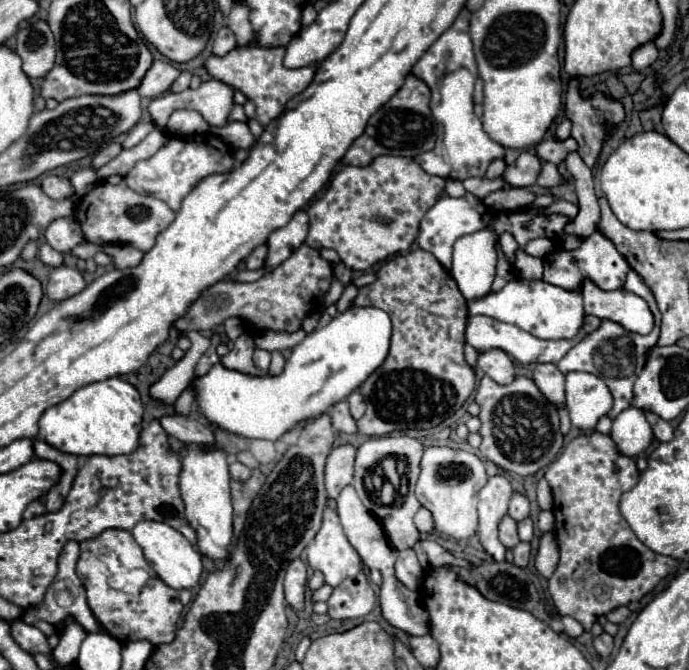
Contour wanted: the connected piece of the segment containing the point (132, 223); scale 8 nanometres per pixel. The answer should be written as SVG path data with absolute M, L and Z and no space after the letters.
M121 180L119 184L99 182L93 190L89 190L79 200L75 218L79 220L87 242L99 246L131 244L141 252L147 252L151 250L151 246L155 246L157 234L163 232L175 220L175 212L163 200L149 194L137 194L125 184L125 180Z

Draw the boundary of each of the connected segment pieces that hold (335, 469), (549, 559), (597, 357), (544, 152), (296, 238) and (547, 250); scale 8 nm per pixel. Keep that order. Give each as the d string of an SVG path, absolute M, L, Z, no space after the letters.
M343 444L331 450L325 464L325 488L329 498L337 498L339 492L351 484L353 480L353 462L355 462L355 446Z
M547 532L539 544L539 552L535 556L535 568L541 576L551 578L557 564L559 564L559 546L555 542L553 532Z
M631 270L631 272L627 274L627 280L625 280L625 286L623 286L623 288L625 288L627 292L633 292L633 294L641 296L641 298L649 304L649 308L651 308L651 312L653 312L653 316L655 316L655 328L653 328L653 332L649 332L647 336L641 336L641 334L633 334L633 332L623 330L623 328L621 328L619 324L615 324L615 322L603 322L603 324L599 326L599 330L595 330L593 334L589 334L587 338L583 338L575 348L571 348L571 350L567 352L567 356L563 356L561 362L557 364L563 374L567 374L567 372L589 372L589 374L599 376L599 378L607 384L607 388L609 388L611 394L613 394L613 408L611 408L609 414L607 414L609 418L615 418L621 410L625 410L625 408L631 406L635 378L639 376L639 370L643 370L643 366L645 366L645 352L657 344L659 324L661 324L661 312L659 312L659 308L657 308L657 304L655 304L655 298L653 298L651 290L647 288L647 284L643 282L643 278L641 278L637 272Z
M549 138L543 140L541 144L537 144L535 152L543 162L555 162L561 164L569 152L575 152L579 146L575 146L575 138L567 138L567 140L557 140L557 138Z
M299 210L291 222L279 230L273 230L267 238L267 262L263 264L263 268L275 270L275 266L279 266L283 260L287 260L291 256L293 250L297 250L309 232L309 218L305 210Z
M533 238L533 240L525 246L525 252L531 254L531 256L537 256L537 258L545 258L545 256L549 256L553 250L555 250L555 244L553 244L549 238Z

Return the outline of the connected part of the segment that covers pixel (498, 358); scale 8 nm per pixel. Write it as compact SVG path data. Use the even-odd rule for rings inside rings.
M489 350L489 352L481 354L477 360L477 366L497 384L507 384L507 382L513 382L513 378L515 378L513 362L509 360L509 356L503 350Z

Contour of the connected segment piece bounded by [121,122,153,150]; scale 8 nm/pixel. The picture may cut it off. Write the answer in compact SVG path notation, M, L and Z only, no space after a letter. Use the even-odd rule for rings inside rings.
M139 122L129 134L127 134L127 138L123 140L123 150L129 150L129 148L133 148L133 146L137 146L149 132L153 130L153 124L143 124L143 122Z

